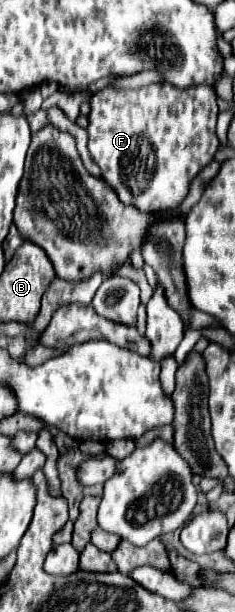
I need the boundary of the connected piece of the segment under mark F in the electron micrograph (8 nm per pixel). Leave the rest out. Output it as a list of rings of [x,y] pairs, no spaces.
[[[150,83],[132,91],[106,87],[92,95],[90,105],[88,151],[118,197],[140,209],[176,209],[184,201],[190,181],[214,159],[218,149],[218,105],[210,85],[178,89],[170,83]]]

